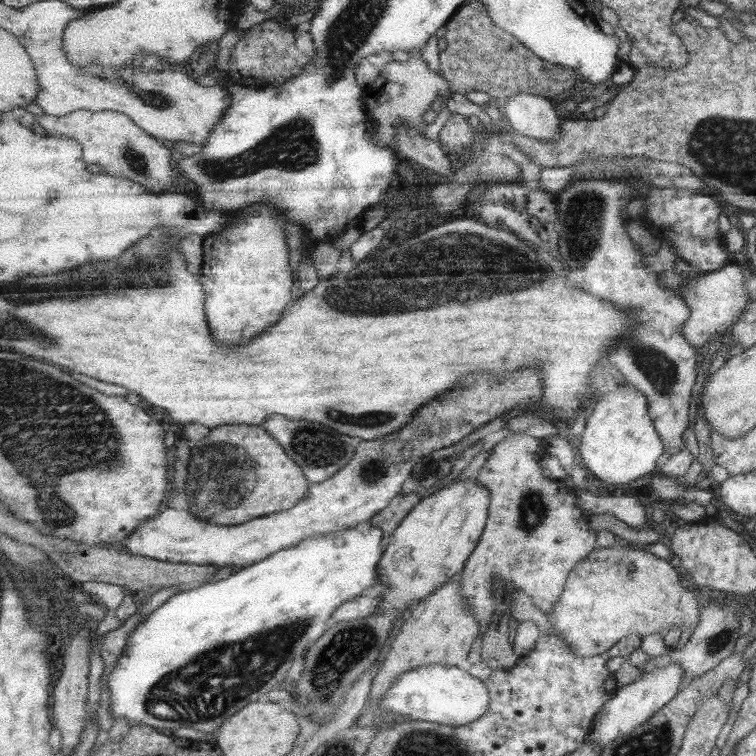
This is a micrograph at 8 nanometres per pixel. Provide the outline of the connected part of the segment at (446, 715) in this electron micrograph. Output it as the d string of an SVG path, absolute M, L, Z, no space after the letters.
M436 664L418 667L408 671L408 673L404 673L388 691L381 707L385 711L394 711L401 719L412 721L425 720L442 725L469 726L484 716L484 713L489 709L489 702L491 702L491 697L485 681L476 675L472 675L466 665Z

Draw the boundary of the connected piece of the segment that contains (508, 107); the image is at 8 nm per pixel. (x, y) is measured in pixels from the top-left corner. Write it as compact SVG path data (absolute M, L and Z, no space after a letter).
M520 92L498 104L514 134L542 141L554 141L560 135L560 119L546 97Z

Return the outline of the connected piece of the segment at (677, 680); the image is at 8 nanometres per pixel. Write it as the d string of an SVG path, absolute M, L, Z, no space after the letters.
M672 663L666 667L647 670L643 672L633 683L619 686L612 698L596 713L595 720L588 730L588 741L594 741L604 748L612 743L620 735L628 734L636 728L644 725L655 714L668 704L679 693L684 685L682 667Z

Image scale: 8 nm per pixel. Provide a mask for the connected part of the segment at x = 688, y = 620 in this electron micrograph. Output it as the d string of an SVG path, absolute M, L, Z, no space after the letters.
M619 540L615 546L595 548L571 570L558 603L546 613L554 629L550 636L562 639L574 656L586 658L603 654L630 634L643 638L674 628L695 629L700 621L696 593L692 584L683 586L669 560Z

